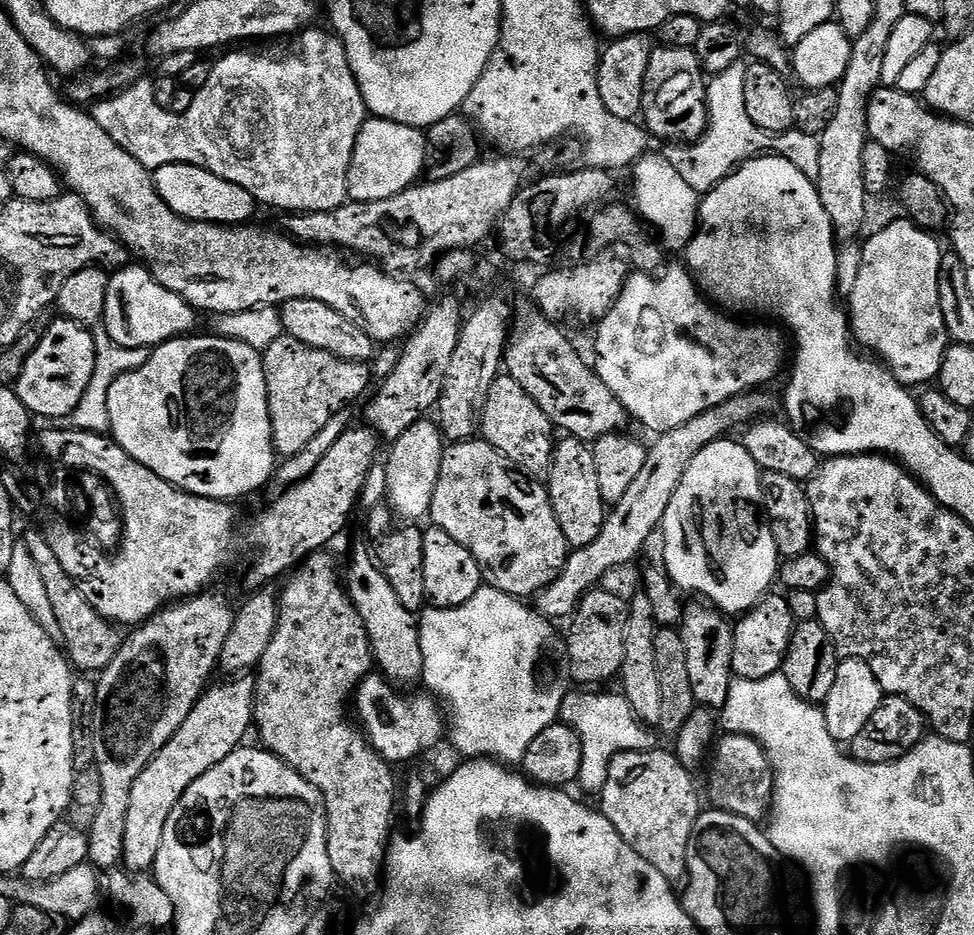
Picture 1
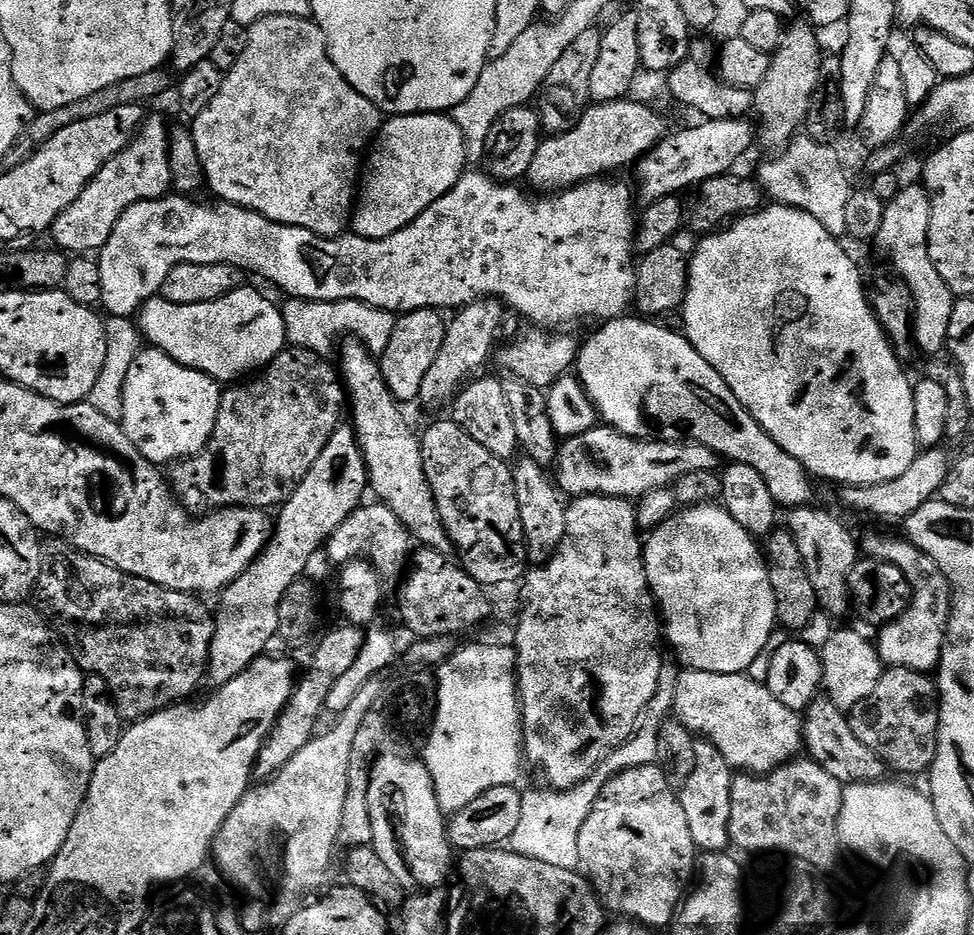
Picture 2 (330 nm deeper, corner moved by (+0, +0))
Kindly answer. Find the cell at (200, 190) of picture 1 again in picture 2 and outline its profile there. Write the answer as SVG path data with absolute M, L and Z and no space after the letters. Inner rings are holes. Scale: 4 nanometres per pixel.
M472 170L465 171L464 175L461 176L459 182L448 191L446 195L442 198L438 198L438 202L434 202L428 207L428 209L421 214L417 220L412 224L407 224L402 230L398 230L394 234L390 234L390 238L382 238L381 240L371 240L370 238L362 238L355 234L341 234L339 236L319 236L314 234L310 230L306 230L302 226L286 226L285 224L275 224L272 220L267 220L262 214L257 212L250 212L246 208L239 208L237 204L226 204L223 202L212 202L216 204L199 204L199 199L189 198L179 194L169 194L158 198L157 200L143 200L138 202L134 206L130 206L122 214L122 218L118 218L118 222L114 226L114 230L110 234L110 238L104 244L103 248L100 249L98 253L98 259L100 262L100 269L102 270L102 298L100 299L100 304L102 308L105 308L105 313L108 316L126 316L129 318L135 317L139 313L141 306L151 300L153 296L157 295L163 289L164 283L166 282L166 274L170 274L170 270L174 266L179 264L231 264L233 268L237 270L243 270L245 273L253 272L256 276L261 276L264 280L269 280L272 284L277 284L282 291L288 292L289 297L295 298L297 300L361 300L363 304L369 304L375 308L381 308L387 312L396 314L396 313L406 313L413 312L419 308L435 308L437 310L445 310L444 308L452 308L451 310L459 310L464 307L466 304L475 304L478 300L486 300L489 298L495 298L500 301L501 305L513 308L516 312L521 312L522 315L528 319L527 323L532 326L539 326L545 330L564 330L567 329L567 324L576 324L579 320L592 320L596 319L596 322L607 322L609 320L617 319L629 311L630 305L633 303L633 292L635 290L635 280L636 280L636 270L637 265L634 263L634 212L632 216L632 196L634 200L634 192L631 187L627 188L622 181L616 180L620 178L597 178L595 180L585 180L583 184L576 184L573 188L565 188L563 192L554 192L551 194L529 194L523 187L520 189L520 186L517 186L512 182L497 182L492 179L491 176L485 174L483 171L477 170L477 172L472 172Z

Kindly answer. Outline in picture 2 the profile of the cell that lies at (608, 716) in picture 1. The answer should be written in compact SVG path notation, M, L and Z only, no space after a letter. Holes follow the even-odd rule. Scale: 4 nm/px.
M661 690L652 700L651 711L643 717L635 736L631 736L622 746L610 750L602 762L578 786L553 790L547 786L539 786L533 792L525 791L522 802L522 818L514 829L510 841L511 851L522 854L526 858L534 858L538 862L546 862L546 866L562 866L565 874L571 873L578 865L578 834L582 830L582 822L590 818L590 810L594 802L598 802L598 794L618 774L632 770L638 766L656 764L658 761L658 730L666 719L666 713L672 706L672 692Z

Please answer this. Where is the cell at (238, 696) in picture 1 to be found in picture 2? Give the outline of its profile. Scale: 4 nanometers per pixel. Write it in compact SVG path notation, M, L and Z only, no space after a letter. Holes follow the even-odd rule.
M351 426L336 428L326 446L322 446L322 454L318 454L314 466L306 470L306 478L298 482L288 501L279 505L272 535L256 561L229 588L219 593L220 609L214 612L216 625L212 631L206 677L213 689L238 678L242 670L269 651L268 643L278 633L278 606L282 594L307 573L304 571L315 558L316 551L319 548L321 551L334 530L346 522L353 510L361 507L364 492L366 496L369 488L368 471L356 441L356 429Z

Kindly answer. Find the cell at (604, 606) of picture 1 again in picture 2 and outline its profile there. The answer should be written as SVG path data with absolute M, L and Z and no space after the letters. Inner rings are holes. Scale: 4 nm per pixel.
M527 458L517 459L512 468L514 494L518 498L518 514L522 514L522 534L528 551L526 560L532 566L548 563L548 559L556 553L566 534L568 509L565 497L550 479L549 473L547 476L544 472L547 471L541 464Z

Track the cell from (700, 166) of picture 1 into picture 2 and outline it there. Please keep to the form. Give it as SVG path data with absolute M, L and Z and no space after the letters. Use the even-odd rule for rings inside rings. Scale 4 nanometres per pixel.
M807 134L797 135L788 141L777 160L768 160L761 166L758 183L775 203L814 214L829 234L840 238L846 233L846 202L854 188L848 185L844 164L832 147L831 143L814 140Z

